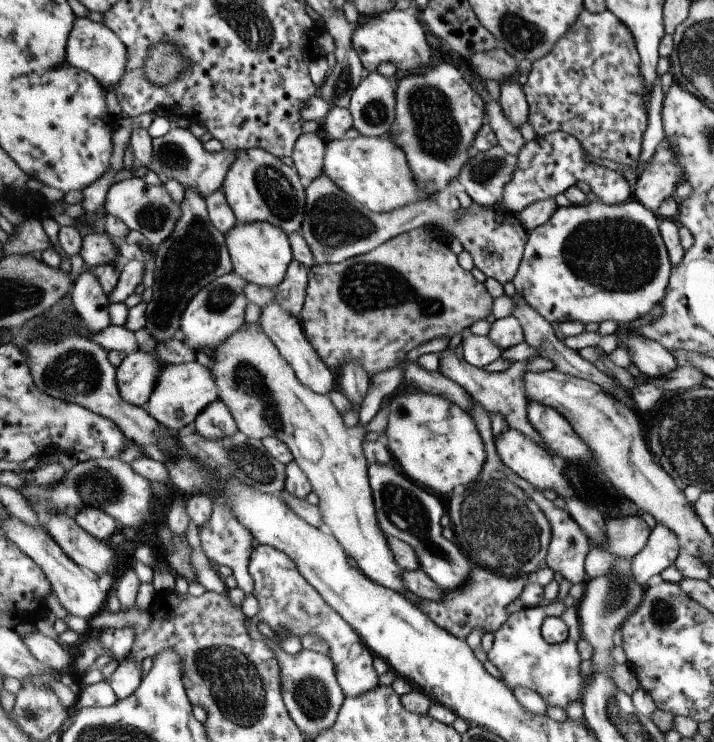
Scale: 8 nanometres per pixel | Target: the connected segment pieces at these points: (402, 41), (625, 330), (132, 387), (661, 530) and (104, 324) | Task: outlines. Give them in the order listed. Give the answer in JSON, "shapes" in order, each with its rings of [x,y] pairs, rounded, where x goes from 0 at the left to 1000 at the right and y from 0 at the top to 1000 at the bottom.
{"shapes":[[[[583,12],[545,13],[545,16],[536,16],[531,22],[504,27],[494,46],[494,62],[500,67],[500,73],[507,78],[508,89],[517,96],[528,96],[534,86],[548,84],[548,86],[556,89],[559,96],[569,96],[573,100],[577,94],[584,94],[584,92],[592,94],[594,88],[602,89],[598,85],[604,81],[606,73],[604,73],[601,57],[595,54],[598,42],[599,39]]],[[[867,435],[867,447],[864,447],[864,465],[875,464],[884,472],[884,485],[894,496],[896,504],[906,509],[929,509],[940,499],[945,499],[948,488],[917,458],[901,456],[892,450],[895,442],[875,441],[874,435]]],[[[197,470],[178,478],[172,491],[162,496],[167,531],[175,542],[193,549],[206,547],[228,499],[225,488],[220,477]]],[[[919,706],[912,713],[903,736],[887,751],[889,782],[903,790],[906,779],[923,774],[934,763],[944,760],[951,745],[951,733],[943,717],[937,717],[926,706]]],[[[118,360],[108,377],[106,384],[101,391],[101,411],[108,422],[116,429],[119,439],[133,450],[144,447],[144,443],[153,442],[155,438],[155,423],[153,423],[153,415],[155,415],[157,407],[154,400],[146,392],[146,388],[136,375],[136,369],[129,367],[122,360]]]]}

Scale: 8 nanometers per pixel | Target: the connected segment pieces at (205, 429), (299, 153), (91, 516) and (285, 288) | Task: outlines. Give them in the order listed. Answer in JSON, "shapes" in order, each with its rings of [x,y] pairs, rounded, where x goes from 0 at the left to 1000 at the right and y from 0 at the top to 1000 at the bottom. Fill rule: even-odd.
{"shapes":[[[[310,538],[290,547],[270,571],[275,582],[290,593],[310,593],[336,582],[322,550]]],[[[424,179],[412,198],[409,214],[419,237],[436,244],[454,235],[459,191],[443,179]]],[[[122,682],[122,685],[113,685],[113,690],[108,691],[104,697],[127,722],[132,722],[141,730],[153,730],[153,725],[167,717],[165,701],[161,701],[144,685]]],[[[410,350],[403,363],[401,377],[388,388],[388,407],[408,420],[408,426],[422,429],[437,363],[423,353]]]]}

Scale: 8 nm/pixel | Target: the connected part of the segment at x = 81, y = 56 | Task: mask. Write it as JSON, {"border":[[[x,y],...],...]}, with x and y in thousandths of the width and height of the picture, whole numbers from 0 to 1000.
{"border":[[[120,23],[108,24],[99,40],[92,70],[99,86],[130,100],[151,124],[158,124],[167,116],[167,111],[178,97],[178,84],[181,84],[178,62],[155,38],[150,38],[143,30],[130,30]]]}

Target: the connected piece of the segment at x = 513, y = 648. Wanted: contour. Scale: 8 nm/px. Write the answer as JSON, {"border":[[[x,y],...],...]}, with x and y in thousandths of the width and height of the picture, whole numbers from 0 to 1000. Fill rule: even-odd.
{"border":[[[780,809],[751,818],[734,818],[716,826],[704,846],[692,856],[695,858],[690,876],[683,879],[685,891],[695,898],[703,915],[716,927],[727,923],[742,927],[762,942],[765,951],[783,951],[787,956],[803,946],[817,945],[828,912],[814,908],[817,892],[808,868],[815,860],[815,846],[808,815],[791,817],[789,810]],[[780,829],[789,833],[798,849],[797,860],[789,868],[772,868],[759,856],[759,841],[766,833]]]}

